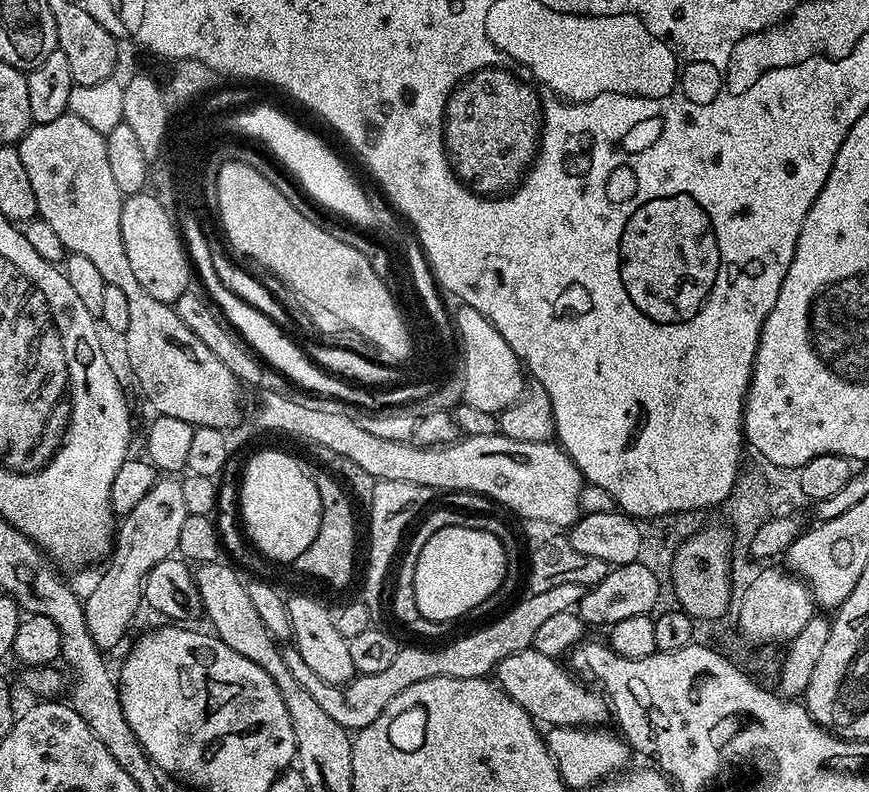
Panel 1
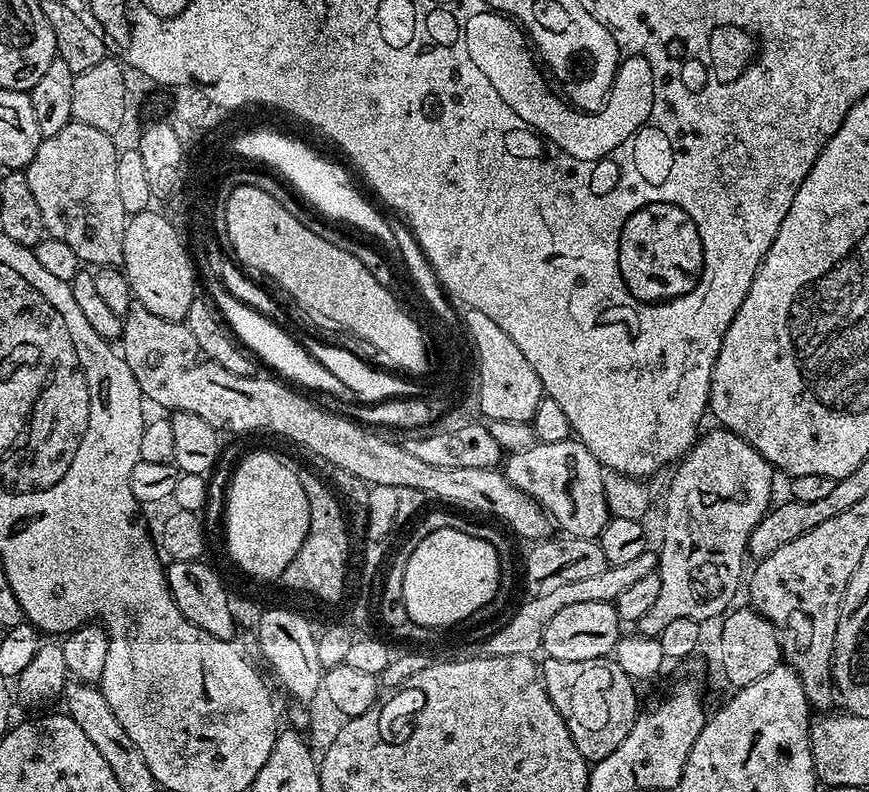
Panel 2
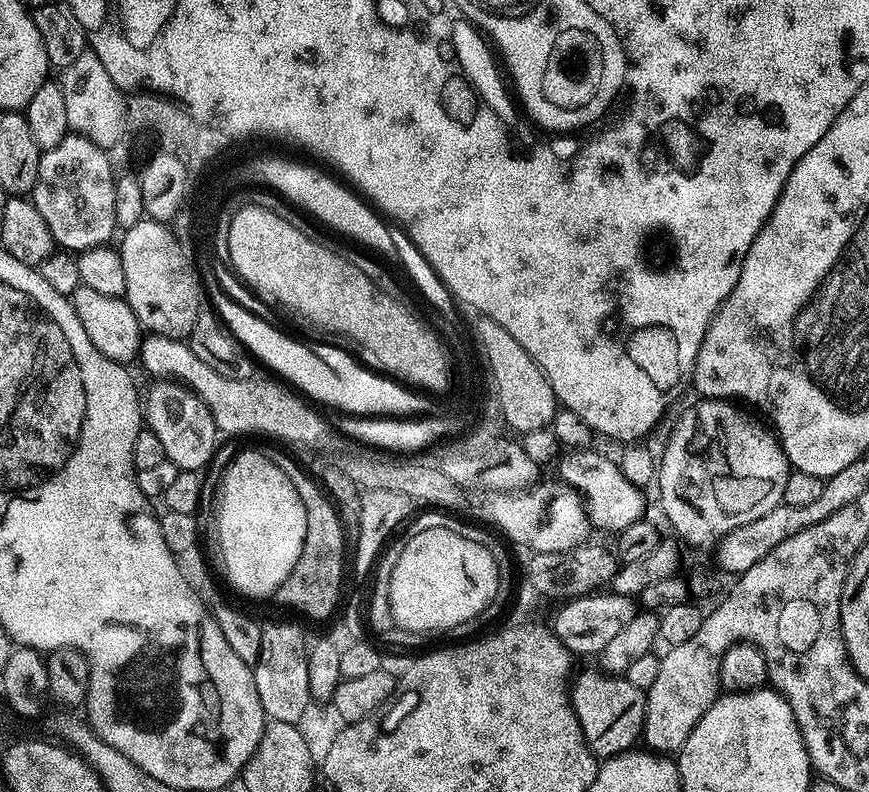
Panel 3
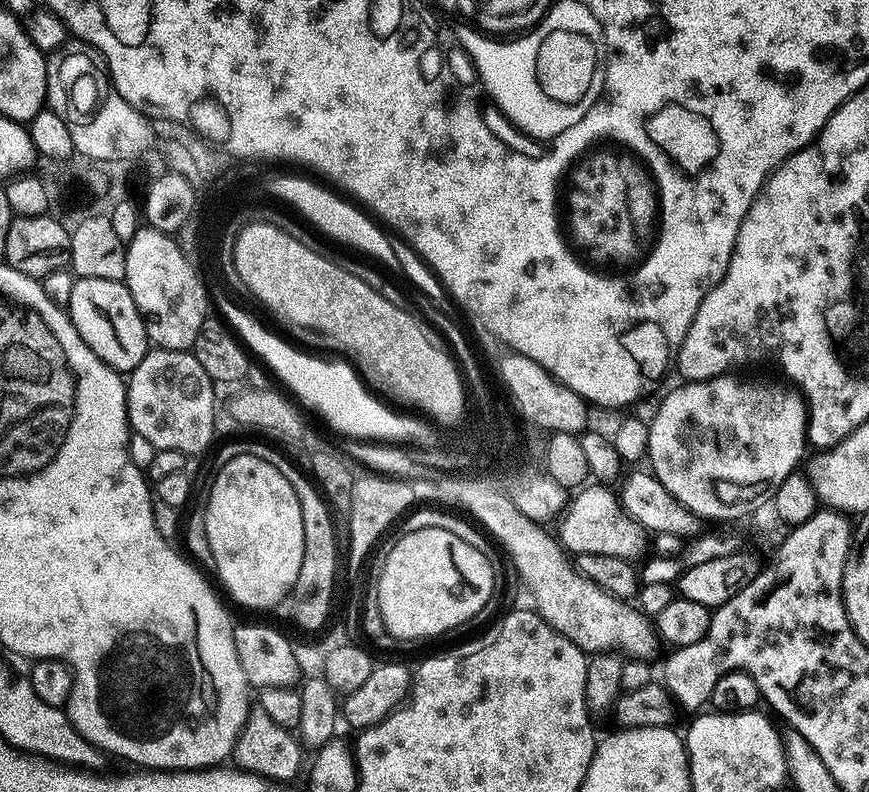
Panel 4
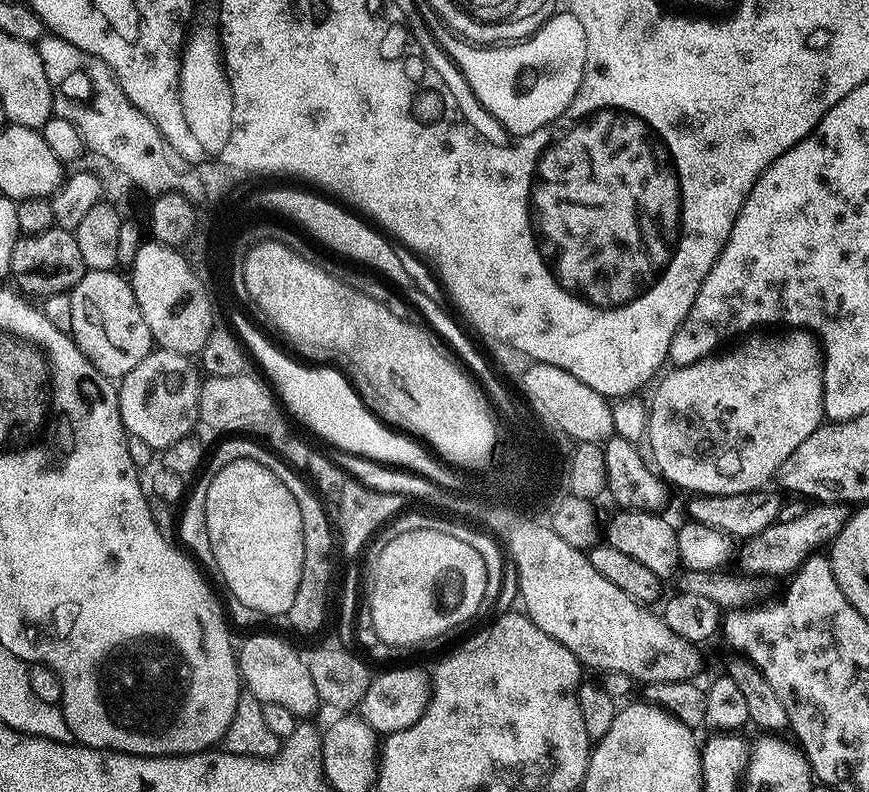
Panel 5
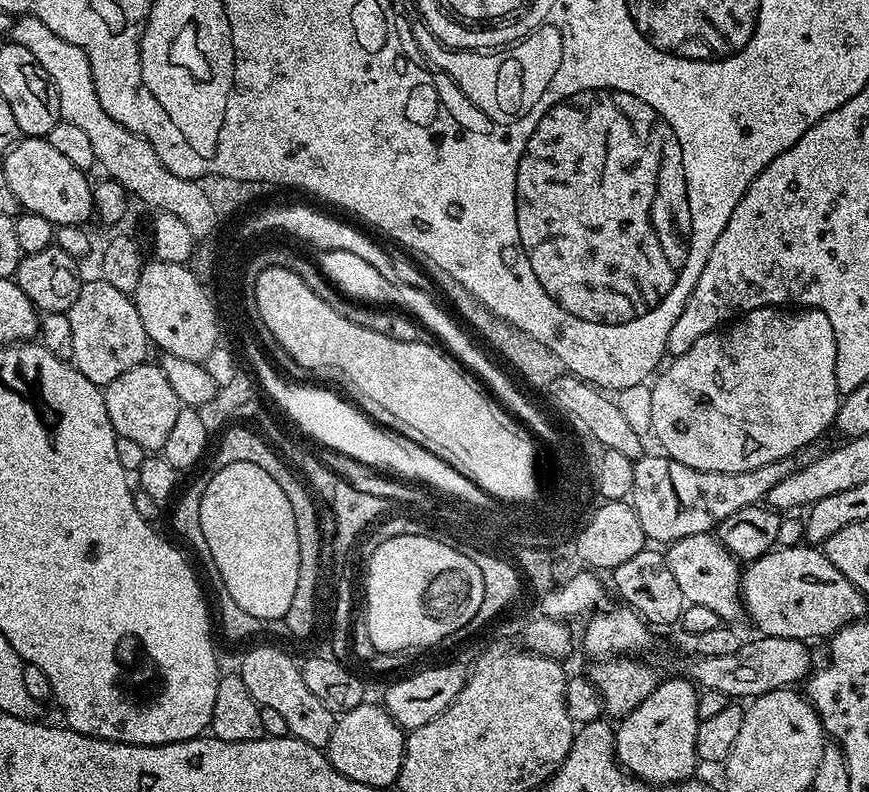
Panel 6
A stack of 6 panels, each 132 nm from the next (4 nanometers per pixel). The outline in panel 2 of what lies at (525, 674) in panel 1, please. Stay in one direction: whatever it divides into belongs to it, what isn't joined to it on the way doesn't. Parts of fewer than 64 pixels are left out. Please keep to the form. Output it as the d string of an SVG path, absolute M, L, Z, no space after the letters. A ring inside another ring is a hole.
M608 656L584 662L579 669L581 672L573 678L569 688L568 670L570 664L566 661L545 659L542 664L544 684L558 714L562 714L568 722L574 746L578 746L585 760L595 762L614 754L614 750L622 746L622 738L630 734L630 726L634 726L638 715L637 685L624 673L622 666Z

